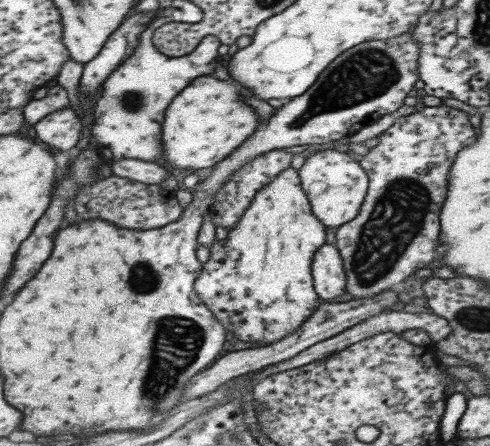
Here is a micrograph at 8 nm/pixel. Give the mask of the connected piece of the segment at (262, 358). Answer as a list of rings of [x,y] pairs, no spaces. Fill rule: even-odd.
[[[390,289],[390,291],[382,291],[382,293],[374,295],[374,297],[364,297],[364,299],[356,299],[356,301],[348,301],[348,303],[322,303],[322,305],[310,315],[310,319],[308,319],[304,325],[298,327],[296,333],[288,335],[288,337],[282,339],[280,343],[274,343],[274,345],[268,345],[268,347],[244,349],[244,351],[232,351],[232,353],[228,353],[228,355],[216,359],[208,369],[200,371],[200,375],[196,375],[196,377],[192,379],[192,385],[190,385],[190,383],[186,385],[186,391],[184,391],[182,399],[190,399],[190,393],[192,393],[194,397],[200,397],[200,395],[204,395],[204,393],[208,393],[208,391],[214,391],[214,389],[218,389],[218,387],[230,385],[230,383],[234,383],[236,379],[240,379],[240,377],[244,377],[244,375],[248,375],[248,373],[254,373],[254,371],[258,371],[258,369],[262,369],[262,367],[268,367],[268,365],[272,365],[272,363],[280,363],[282,359],[290,359],[290,357],[294,357],[298,351],[304,351],[304,349],[308,349],[310,345],[314,345],[314,343],[318,343],[318,341],[322,341],[322,339],[334,337],[334,335],[346,331],[348,327],[358,325],[362,319],[368,319],[372,313],[390,309],[392,303],[396,303],[396,301],[398,301],[398,297],[396,297],[394,289]]]

